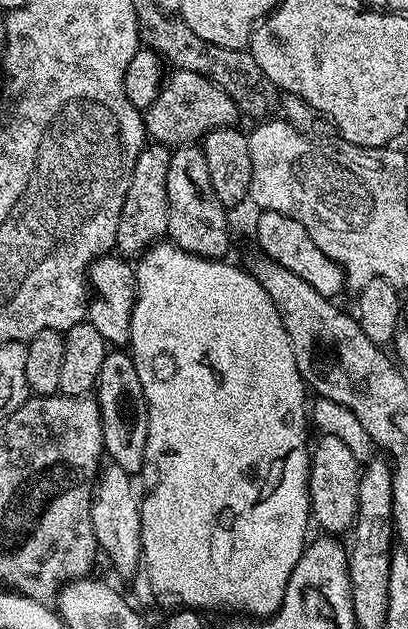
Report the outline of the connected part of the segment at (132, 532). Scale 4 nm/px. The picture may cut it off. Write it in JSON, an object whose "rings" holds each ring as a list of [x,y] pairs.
{"rings":[[[108,461],[101,466],[92,492],[92,524],[96,546],[108,554],[112,567],[128,579],[142,567],[142,525],[140,524],[140,499],[132,488],[133,476],[127,475],[118,465]]]}

